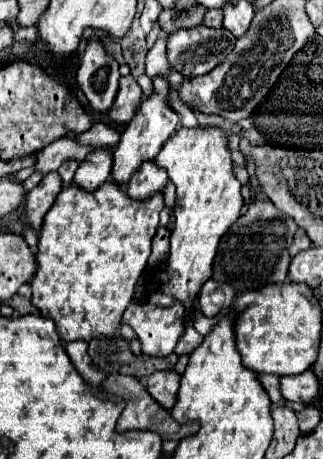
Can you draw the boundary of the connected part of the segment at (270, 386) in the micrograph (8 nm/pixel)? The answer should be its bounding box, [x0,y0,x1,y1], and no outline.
[257,374,281,404]

